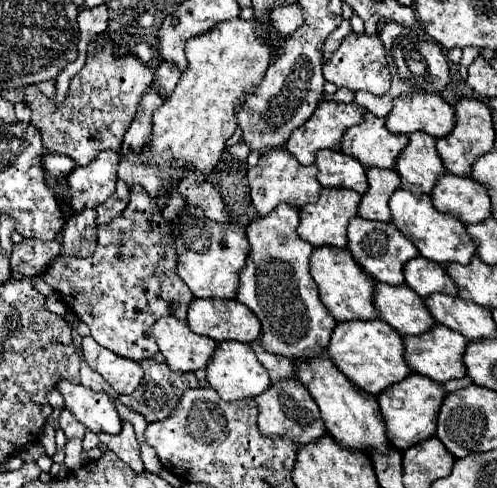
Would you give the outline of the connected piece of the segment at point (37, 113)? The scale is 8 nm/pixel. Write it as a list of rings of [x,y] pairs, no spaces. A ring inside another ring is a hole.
[[[100,36],[100,48],[94,56],[88,56],[86,66],[72,78],[66,102],[58,108],[36,90],[36,86],[26,86],[26,104],[32,110],[30,124],[42,134],[42,144],[46,150],[70,156],[78,166],[90,164],[102,150],[120,150],[122,136],[130,128],[140,98],[146,94],[154,80],[154,72],[144,66],[132,54],[116,56],[112,44],[104,44]]]

